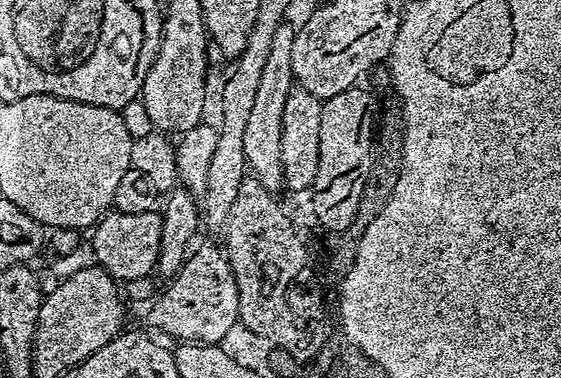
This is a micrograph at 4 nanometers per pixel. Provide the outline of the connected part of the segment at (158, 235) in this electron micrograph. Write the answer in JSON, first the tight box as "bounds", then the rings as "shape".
{"bounds":[90,210,162,282],"shape":[[[112,210],[101,216],[100,223],[91,229],[90,235],[92,235],[92,252],[96,255],[95,263],[106,269],[113,280],[125,282],[152,276],[162,242],[162,215],[156,210],[138,214]]]}

